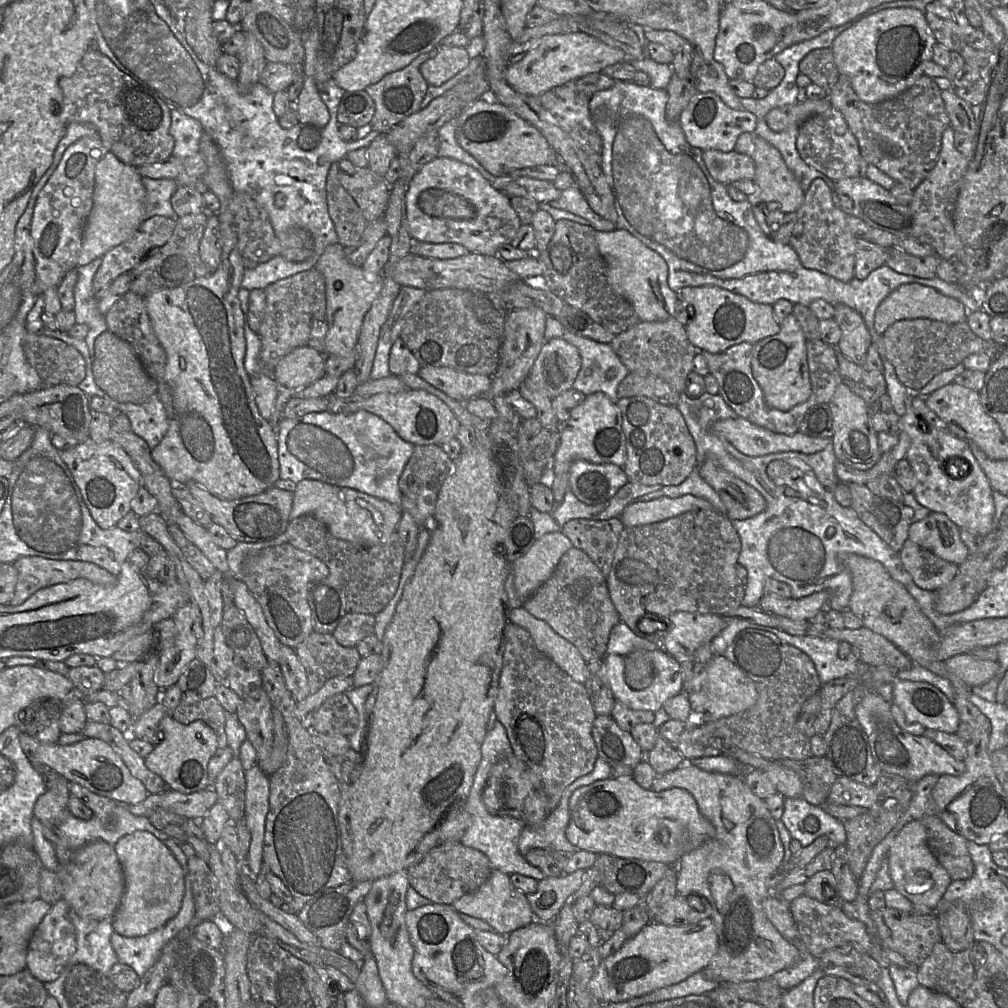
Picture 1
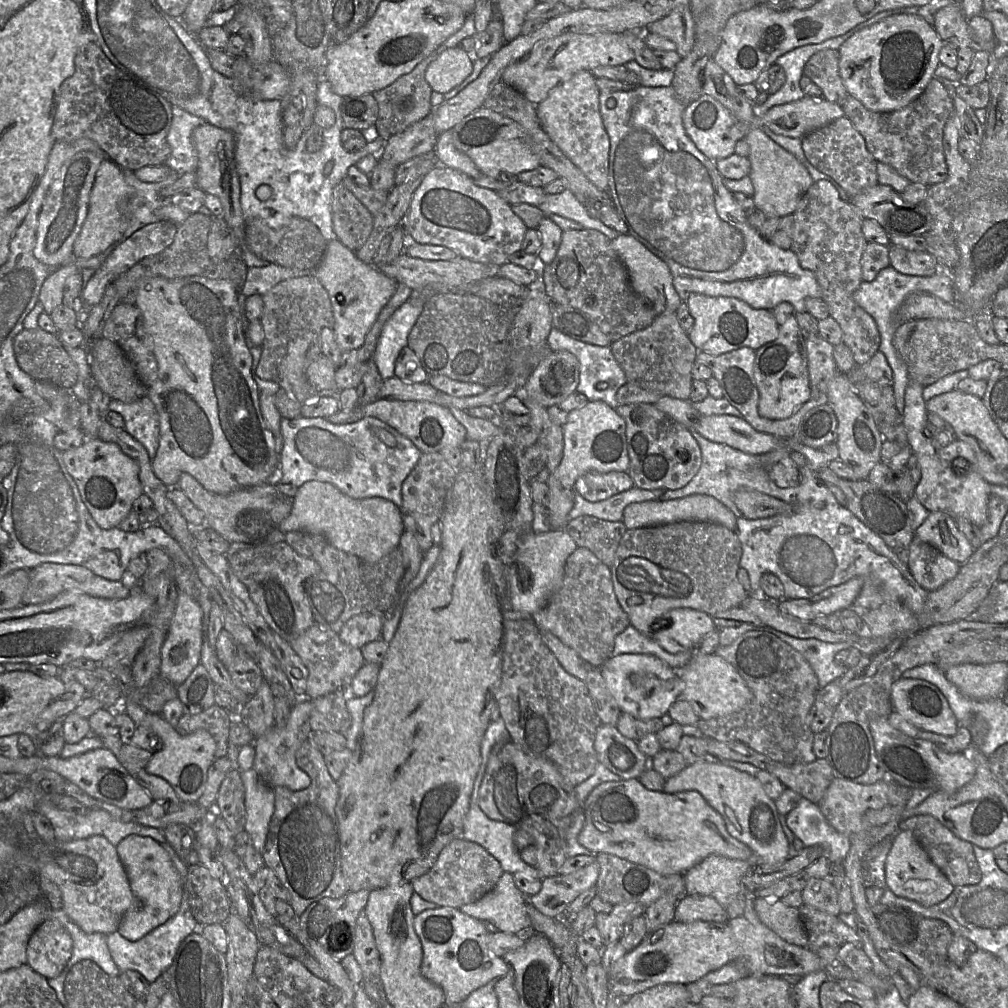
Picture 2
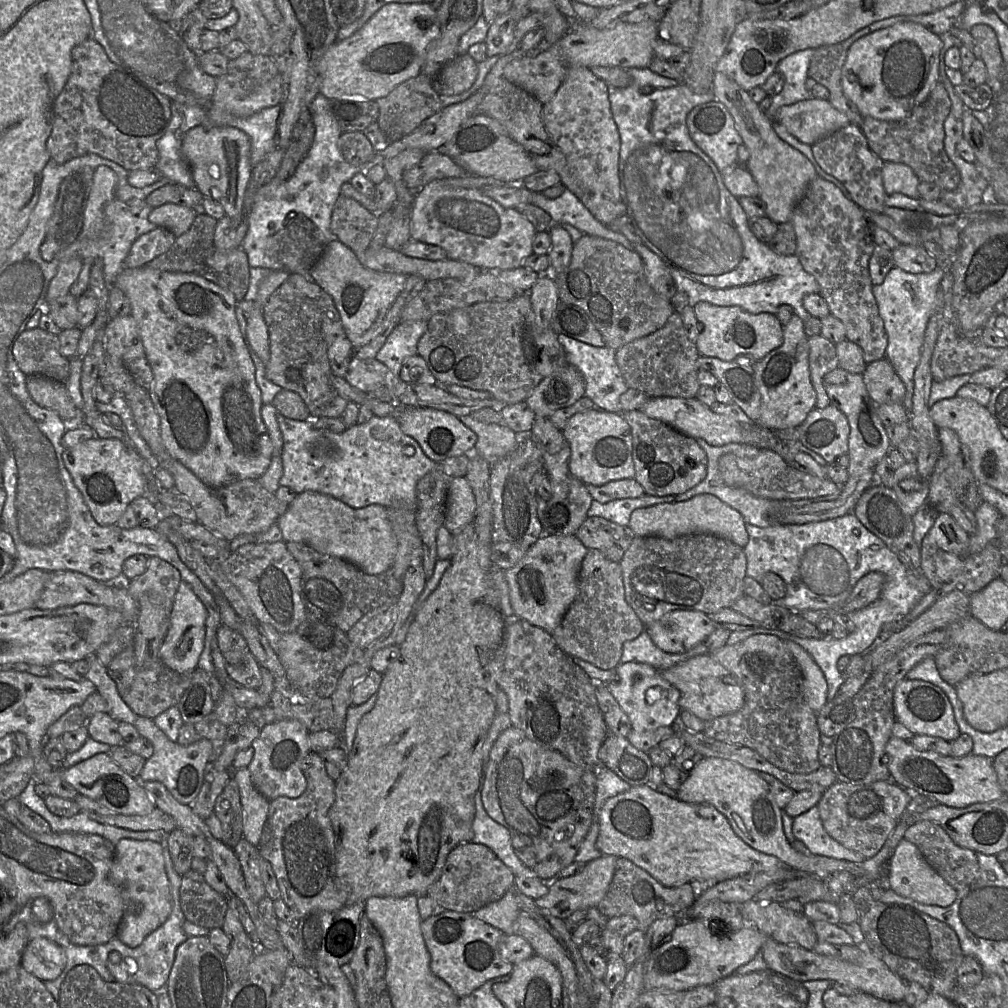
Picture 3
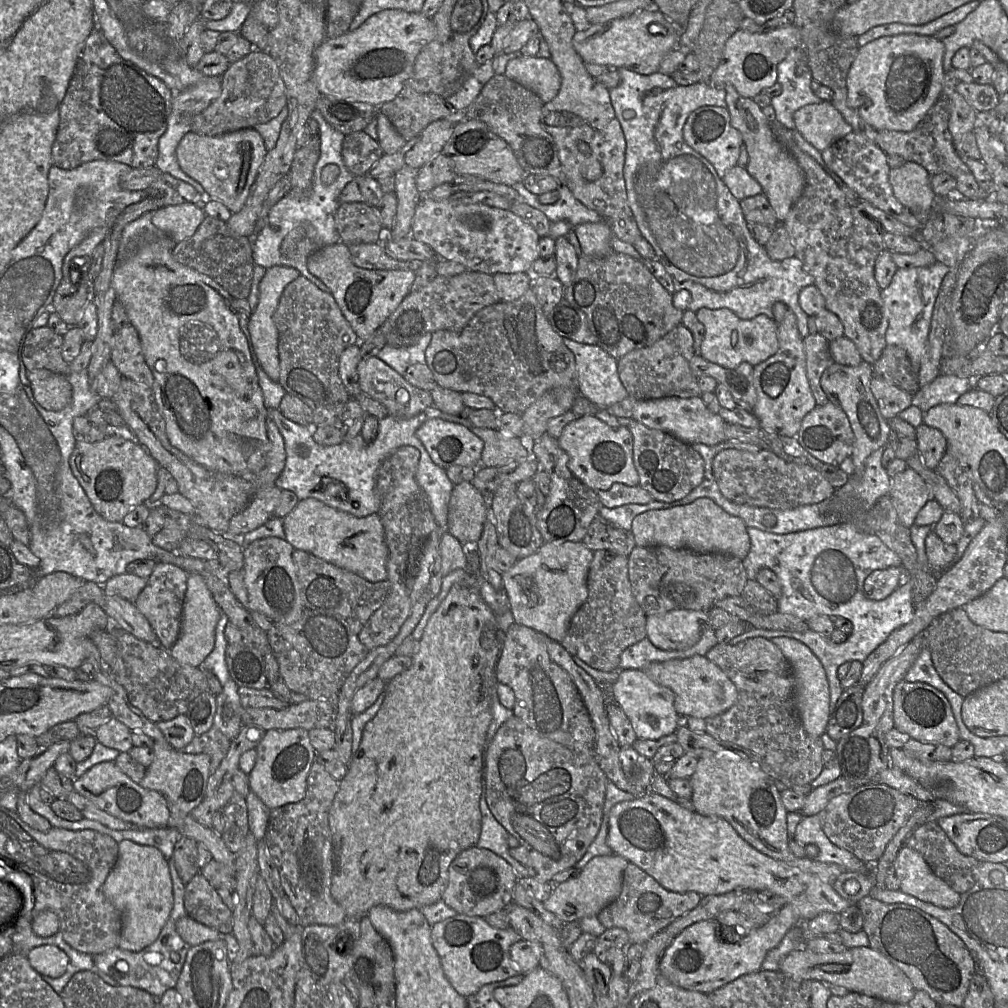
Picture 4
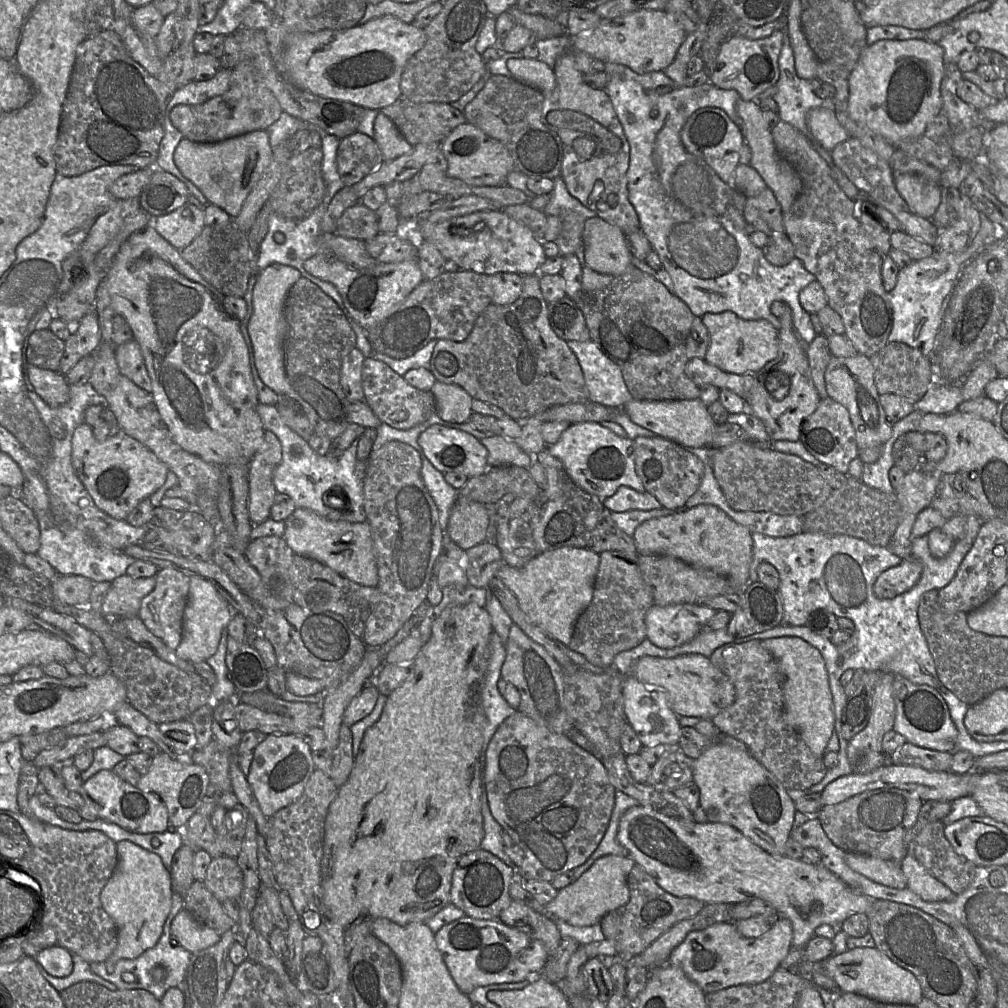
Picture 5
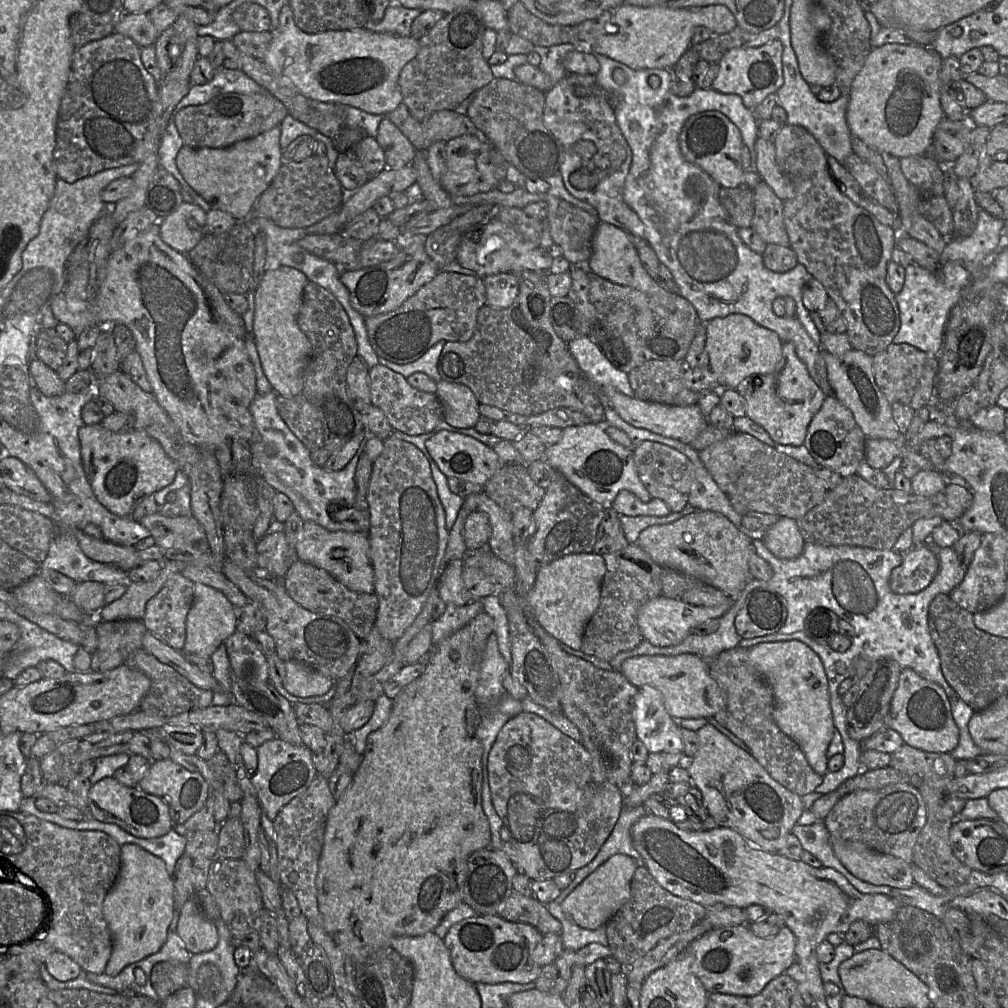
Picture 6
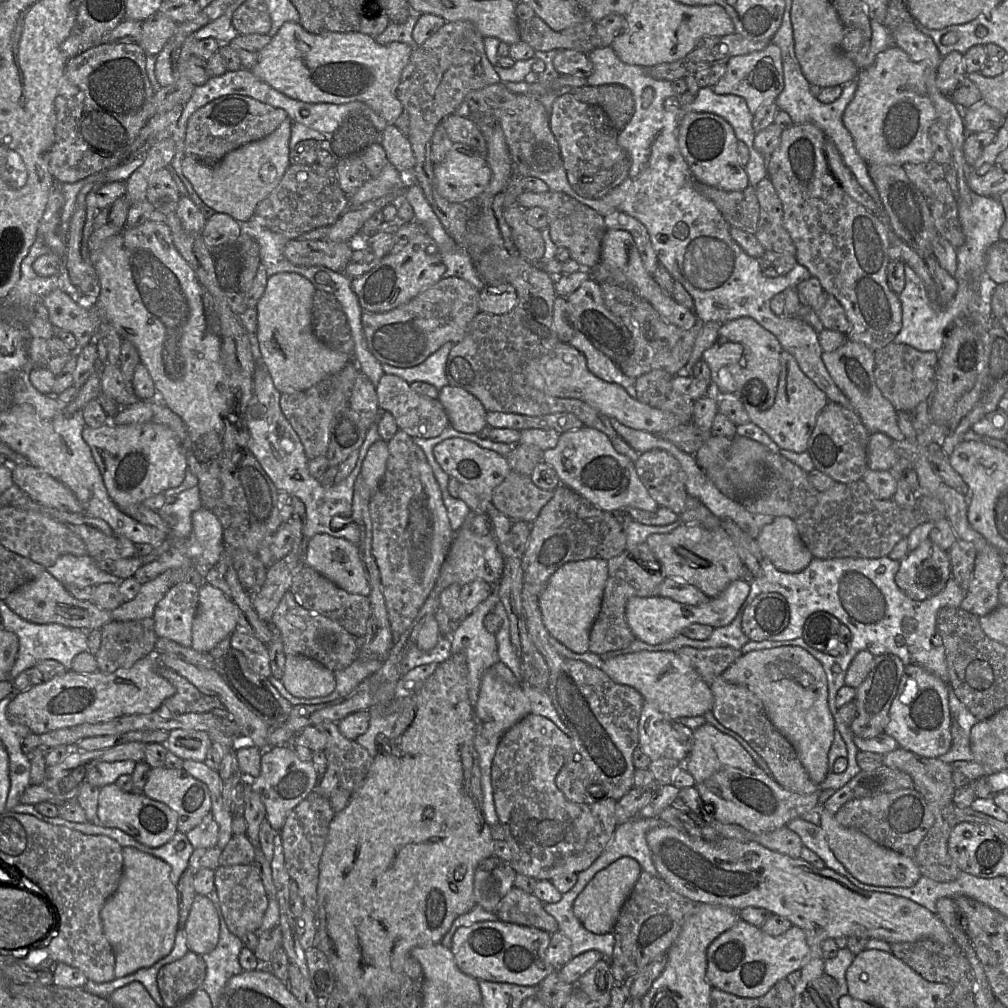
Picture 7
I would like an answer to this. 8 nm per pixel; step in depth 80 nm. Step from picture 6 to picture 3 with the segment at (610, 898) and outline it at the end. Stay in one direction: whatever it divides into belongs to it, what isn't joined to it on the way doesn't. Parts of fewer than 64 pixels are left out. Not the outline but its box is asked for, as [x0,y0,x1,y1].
[535,855,617,920]

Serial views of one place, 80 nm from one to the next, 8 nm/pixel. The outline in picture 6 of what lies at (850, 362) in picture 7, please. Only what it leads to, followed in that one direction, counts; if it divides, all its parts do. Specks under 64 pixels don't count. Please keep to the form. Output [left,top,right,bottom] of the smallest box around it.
[824,348,903,440]

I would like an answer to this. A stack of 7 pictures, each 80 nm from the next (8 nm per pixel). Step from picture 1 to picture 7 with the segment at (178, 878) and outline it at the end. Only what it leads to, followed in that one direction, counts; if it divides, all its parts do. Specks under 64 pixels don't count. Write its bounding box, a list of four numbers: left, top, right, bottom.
[100,847,179,978]

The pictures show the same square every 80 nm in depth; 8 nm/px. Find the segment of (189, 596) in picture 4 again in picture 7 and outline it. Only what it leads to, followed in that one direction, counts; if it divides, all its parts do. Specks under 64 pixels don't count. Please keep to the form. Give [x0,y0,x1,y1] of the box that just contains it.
[192,583,237,653]

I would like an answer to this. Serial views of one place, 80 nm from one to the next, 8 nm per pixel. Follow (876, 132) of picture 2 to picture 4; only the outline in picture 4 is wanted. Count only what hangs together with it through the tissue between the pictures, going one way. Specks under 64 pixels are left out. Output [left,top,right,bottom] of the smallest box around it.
[874,94,993,200]

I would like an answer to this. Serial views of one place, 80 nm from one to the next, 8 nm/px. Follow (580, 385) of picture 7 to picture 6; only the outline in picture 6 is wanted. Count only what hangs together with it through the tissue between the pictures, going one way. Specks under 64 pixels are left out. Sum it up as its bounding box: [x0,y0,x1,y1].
[597,389,708,444]

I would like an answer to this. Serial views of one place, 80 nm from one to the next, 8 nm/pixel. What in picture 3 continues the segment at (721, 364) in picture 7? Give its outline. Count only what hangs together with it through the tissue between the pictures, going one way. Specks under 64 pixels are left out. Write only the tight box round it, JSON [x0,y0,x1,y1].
[693,301,783,361]

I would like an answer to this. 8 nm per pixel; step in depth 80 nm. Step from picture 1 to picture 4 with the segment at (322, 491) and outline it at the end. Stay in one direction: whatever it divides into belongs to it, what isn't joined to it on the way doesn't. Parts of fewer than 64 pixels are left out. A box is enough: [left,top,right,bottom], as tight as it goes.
[283,498,388,582]

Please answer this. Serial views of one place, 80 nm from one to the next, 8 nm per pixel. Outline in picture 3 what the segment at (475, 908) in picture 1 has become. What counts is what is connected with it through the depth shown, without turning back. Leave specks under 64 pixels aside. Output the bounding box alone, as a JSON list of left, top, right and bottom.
[470,886,519,935]

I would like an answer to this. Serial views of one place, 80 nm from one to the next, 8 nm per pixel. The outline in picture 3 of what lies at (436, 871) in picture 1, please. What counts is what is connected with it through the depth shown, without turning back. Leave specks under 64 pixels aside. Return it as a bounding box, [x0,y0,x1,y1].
[426,842,515,913]

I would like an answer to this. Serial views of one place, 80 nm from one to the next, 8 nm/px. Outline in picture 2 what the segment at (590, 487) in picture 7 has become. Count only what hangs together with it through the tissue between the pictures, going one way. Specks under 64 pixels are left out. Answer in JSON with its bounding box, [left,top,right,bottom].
[557,401,629,489]

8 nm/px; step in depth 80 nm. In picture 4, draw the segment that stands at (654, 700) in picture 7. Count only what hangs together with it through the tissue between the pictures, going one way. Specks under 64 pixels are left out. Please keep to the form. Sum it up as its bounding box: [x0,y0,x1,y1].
[643,655,738,719]

